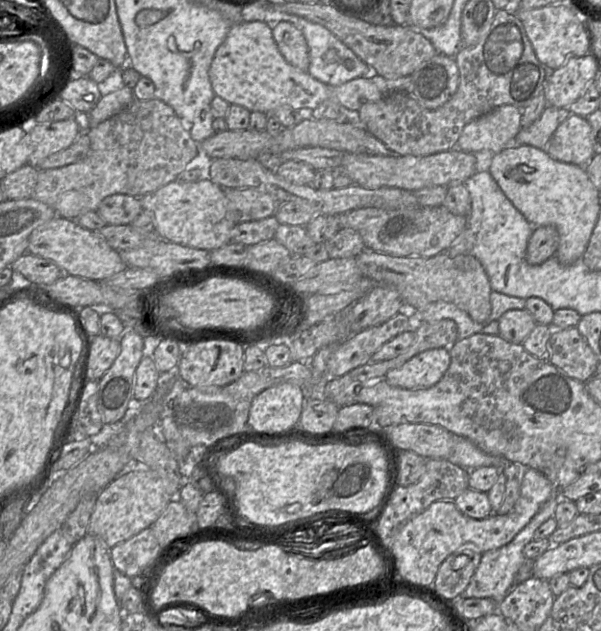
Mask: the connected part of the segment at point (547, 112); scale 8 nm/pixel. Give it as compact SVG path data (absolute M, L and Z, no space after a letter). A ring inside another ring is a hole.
M548 105L538 120L528 127L522 127L510 145L529 145L547 151L553 134L570 114L568 108Z

